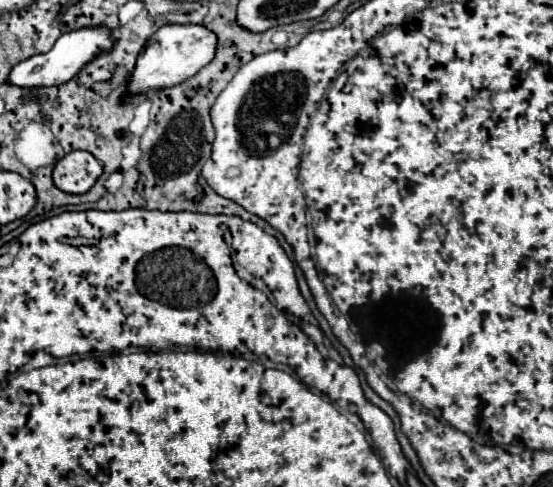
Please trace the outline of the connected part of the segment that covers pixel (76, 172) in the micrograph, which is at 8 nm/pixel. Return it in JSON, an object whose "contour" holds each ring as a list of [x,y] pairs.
{"contour":[[[71,151],[53,167],[53,183],[65,193],[87,193],[103,173],[101,163],[87,151]]]}

